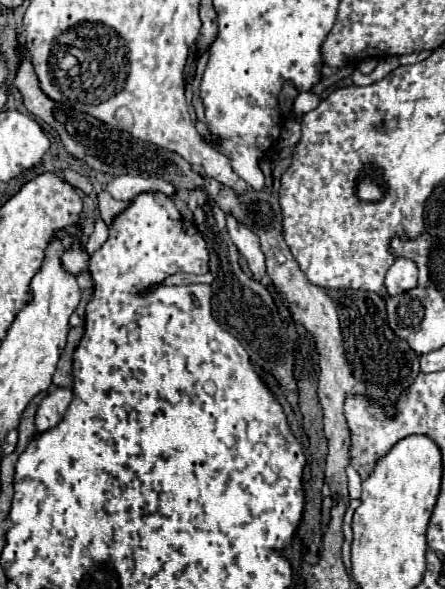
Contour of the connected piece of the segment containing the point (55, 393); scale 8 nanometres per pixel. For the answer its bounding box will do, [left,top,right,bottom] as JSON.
[35,387,73,433]

